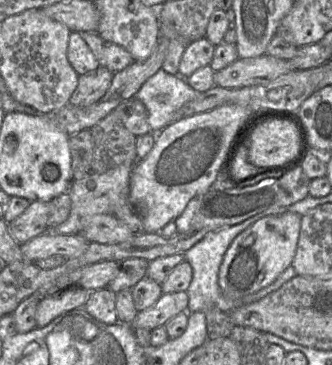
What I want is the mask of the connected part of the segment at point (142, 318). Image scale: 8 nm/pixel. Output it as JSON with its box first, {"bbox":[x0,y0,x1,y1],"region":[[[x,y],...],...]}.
{"bbox":[130,291,188,330],"region":[[[186,291],[163,293],[151,307],[139,311],[130,324],[131,328],[153,330],[164,326],[168,320],[188,309],[188,294]]]}

